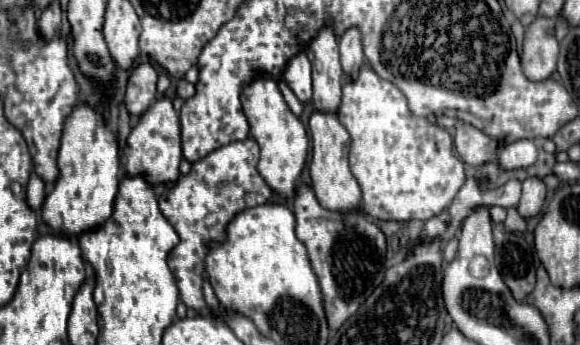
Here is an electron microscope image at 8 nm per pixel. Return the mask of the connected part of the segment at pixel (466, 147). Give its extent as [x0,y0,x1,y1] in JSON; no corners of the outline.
[455,124,499,166]

